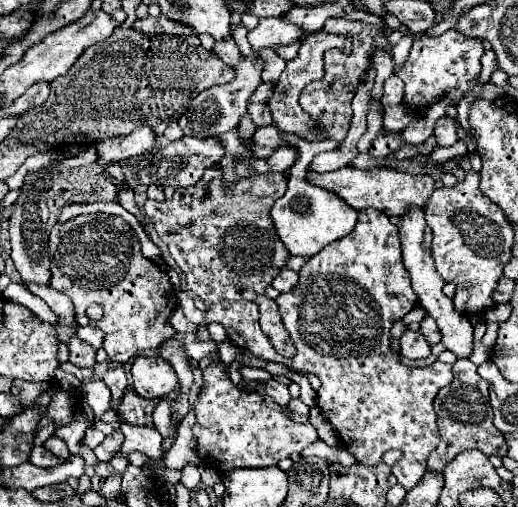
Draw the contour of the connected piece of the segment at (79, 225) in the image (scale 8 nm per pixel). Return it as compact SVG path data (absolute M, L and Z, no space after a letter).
M84 214L56 224L48 240L52 288L70 296L76 308L78 326L92 324L86 318L88 304L102 304L104 318L96 322L106 332L104 350L112 362L126 364L144 350L158 348L164 338L174 336L168 324L176 308L176 292L166 272L140 252L140 242L122 218L108 214Z

